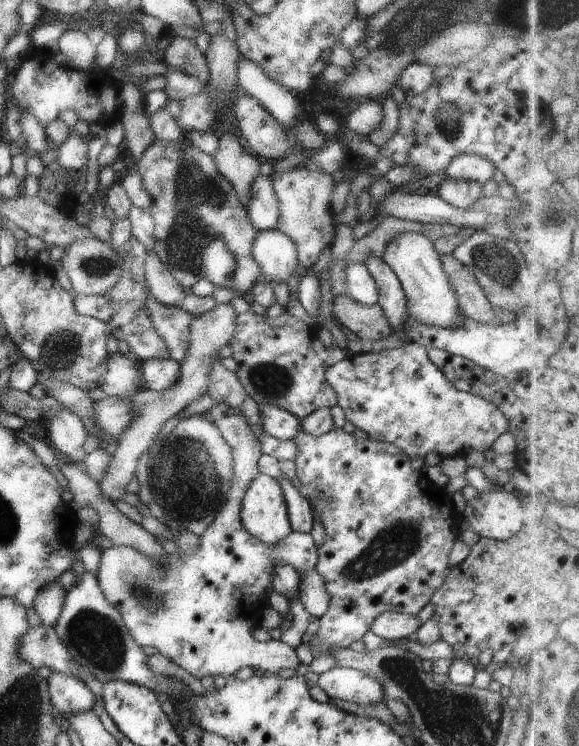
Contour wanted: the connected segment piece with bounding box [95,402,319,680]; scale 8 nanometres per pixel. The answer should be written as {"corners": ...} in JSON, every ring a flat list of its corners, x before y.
{"corners":[[214,402,210,408,210,414,214,418,213,424,220,430,226,443,232,448,234,456,234,476,230,486,229,497,226,506,220,510,218,516,206,528,201,535,200,546,192,554,178,552,173,555,164,552,162,560,148,558,146,554,130,548,130,546,112,546,102,550,100,568,96,570,96,578,100,582,102,594,122,612,124,624,128,632,134,636,134,640,140,646,154,646,162,656,190,672,194,678,206,676,224,676,234,678,238,670,250,667,260,670,264,674,276,675,280,670,292,670,299,668,301,662,295,648,280,640,268,640,258,642,254,639,254,631,261,626,264,604,272,592,272,572,274,568,283,562,286,566,292,566,297,574,306,574,314,570,319,556,311,534,293,531,280,542,264,544,262,540,254,538,246,532,242,526,240,514,242,514,242,500,248,492,248,486,258,478,258,462,262,456,259,439,252,432,246,418,226,406,224,402]]}

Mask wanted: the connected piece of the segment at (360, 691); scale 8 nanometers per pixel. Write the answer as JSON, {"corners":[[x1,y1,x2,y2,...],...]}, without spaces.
{"corners":[[338,666,320,674,318,685,329,699,355,704,384,702,382,684,358,670]]}

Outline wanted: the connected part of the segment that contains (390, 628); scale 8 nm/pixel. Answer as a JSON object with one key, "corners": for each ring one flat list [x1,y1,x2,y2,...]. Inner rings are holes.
{"corners":[[382,612,374,618,370,631,385,640,406,638,420,628,420,620,406,613]]}

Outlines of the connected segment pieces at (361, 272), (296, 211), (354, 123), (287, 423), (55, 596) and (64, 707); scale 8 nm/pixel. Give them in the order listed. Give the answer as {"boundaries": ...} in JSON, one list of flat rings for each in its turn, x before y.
{"boundaries":[[[351,263,345,268,346,272,346,294,351,300,373,306,378,303,378,284,372,278,370,268,366,264]],[[295,166,282,173,273,170,269,177,272,178,274,192,280,202,277,230,294,242,298,261,304,268,310,268,314,266,325,248,327,250,331,248,336,234,330,198,337,182,334,185,332,174,308,170,304,166]],[[376,99,363,100,362,104,346,116,345,127,359,135,370,135,382,126,384,108]],[[262,404,259,410,263,433,278,440,292,440,300,432,300,420,284,408,274,404]],[[50,582,42,592,38,592,33,607,45,626,54,627,62,614,62,606,66,600,66,591,60,582]],[[54,672,48,676,47,682,50,703,64,718,94,708,96,696,78,676]]]}

